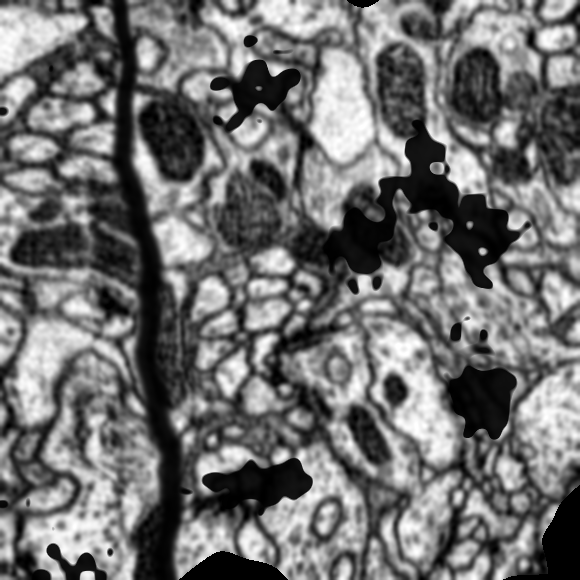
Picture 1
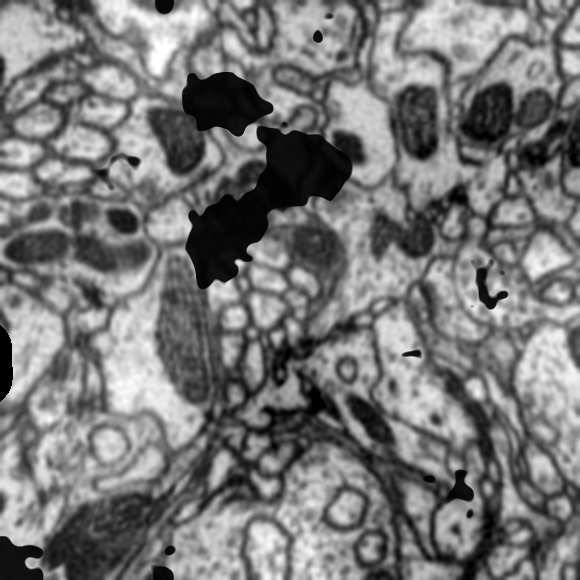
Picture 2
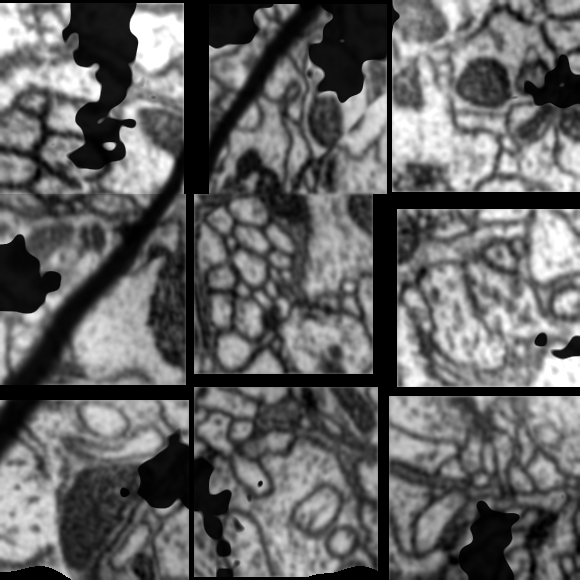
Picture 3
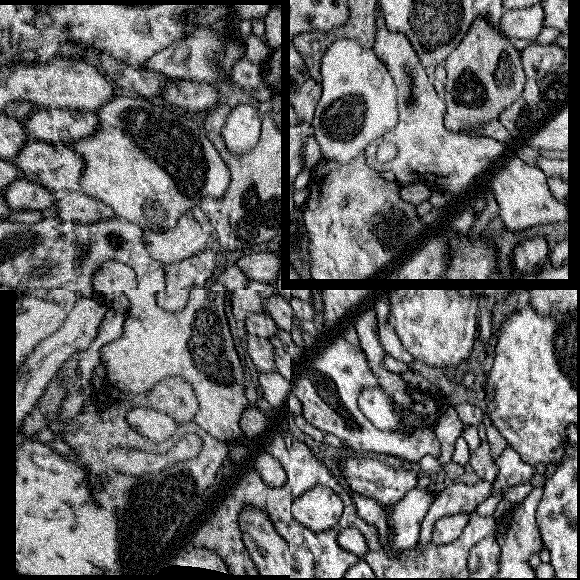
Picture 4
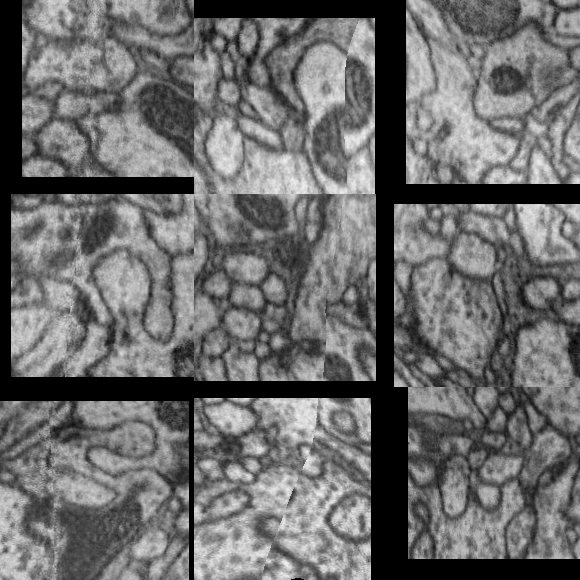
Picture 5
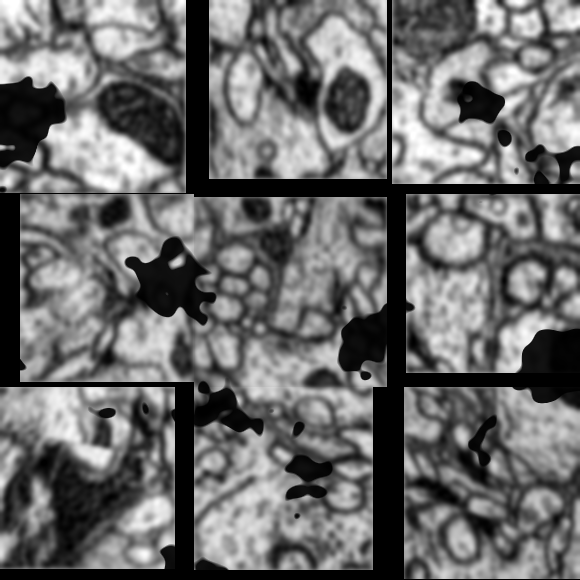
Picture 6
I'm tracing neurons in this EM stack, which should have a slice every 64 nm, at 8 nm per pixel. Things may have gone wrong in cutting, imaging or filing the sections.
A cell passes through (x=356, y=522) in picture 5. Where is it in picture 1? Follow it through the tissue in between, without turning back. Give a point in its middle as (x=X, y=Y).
(x=329, y=514)

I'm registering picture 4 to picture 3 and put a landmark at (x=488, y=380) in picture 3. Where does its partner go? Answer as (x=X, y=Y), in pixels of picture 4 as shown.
(x=456, y=369)

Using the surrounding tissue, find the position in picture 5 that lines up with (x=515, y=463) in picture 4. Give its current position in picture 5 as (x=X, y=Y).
(x=555, y=438)

